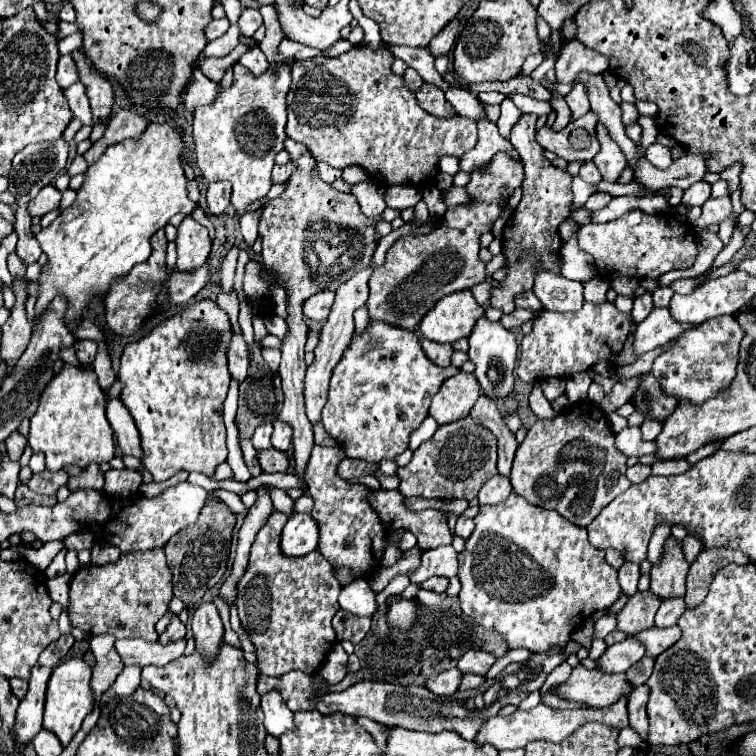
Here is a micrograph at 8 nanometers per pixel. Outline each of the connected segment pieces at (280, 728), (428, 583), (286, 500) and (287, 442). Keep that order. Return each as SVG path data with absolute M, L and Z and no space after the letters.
M278 688L260 696L260 708L264 712L264 728L268 730L268 734L278 738L282 732L294 728L294 720L292 720L294 712L282 700Z
M428 578L422 584L424 590L432 590L432 592L446 592L446 586L448 586L448 578Z
M270 486L268 490L270 490L270 496L272 496L274 508L276 510L282 510L282 512L288 512L288 516L292 516L294 512L290 512L290 510L292 510L294 500L286 494L286 490L280 490L280 488L274 488L274 486Z
M274 424L274 432L272 432L272 448L280 450L280 452L288 452L292 446L292 428L288 428L288 424Z

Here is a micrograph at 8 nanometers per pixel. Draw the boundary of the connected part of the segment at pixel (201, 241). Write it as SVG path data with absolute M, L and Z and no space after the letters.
M186 216L178 226L176 250L178 250L176 270L198 268L208 260L208 254L210 254L208 230L192 216Z

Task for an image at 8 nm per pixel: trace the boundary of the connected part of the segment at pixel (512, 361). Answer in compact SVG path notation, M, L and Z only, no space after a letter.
M482 316L472 334L468 336L468 356L476 364L476 380L482 386L482 392L488 398L494 396L508 396L514 386L514 368L516 368L516 354L518 354L518 342L510 330L502 326L502 322L490 322L486 316Z

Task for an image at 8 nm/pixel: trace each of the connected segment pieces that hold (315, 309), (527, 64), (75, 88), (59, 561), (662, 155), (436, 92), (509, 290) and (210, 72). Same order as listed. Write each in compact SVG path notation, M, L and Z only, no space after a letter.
M330 290L318 292L316 296L306 300L304 316L310 318L310 320L316 320L316 322L324 322L328 318L328 314L330 314L332 302L334 302L334 292L330 292Z
M536 53L528 56L522 65L520 74L522 74L523 76L530 75L530 74L523 74L523 71L527 73L532 72L535 68L537 68L542 63L543 59L544 56L541 53Z
M80 82L72 84L70 88L66 88L66 90L64 90L64 96L66 96L68 106L70 106L70 110L72 110L74 116L78 116L84 124L86 124L88 120L92 120L90 110L88 110L88 98L86 98L84 86L82 86Z
M62 550L54 560L52 560L52 564L44 570L44 574L46 574L46 578L54 578L54 576L60 576L60 574L64 574L66 572L66 564L64 564L64 554L66 554L66 550Z
M652 144L648 150L646 150L646 158L656 166L656 168L668 168L672 164L672 158L670 158L670 148L662 146L662 144Z
M422 84L418 90L416 90L416 100L418 104L430 112L432 116L438 116L438 118L448 118L448 116L456 116L454 108L448 104L448 100L444 98L444 92L432 84Z
M522 114L518 122L512 126L510 144L518 150L522 162L524 162L524 194L514 210L514 214L508 218L504 232L502 232L502 252L506 256L506 270L508 278L500 284L500 288L492 288L492 306L510 314L514 310L514 296L520 292L532 290L536 272L540 268L560 272L558 260L560 260L560 234L558 224L570 214L572 206L572 190L570 182L572 176L564 170L554 168L546 158L534 140L536 134L536 114Z
M238 44L228 56L222 56L222 58L206 58L206 56L198 56L198 62L196 62L196 66L204 72L204 76L208 76L212 82L220 82L222 80L222 76L224 76L224 72L226 72L226 68L228 66L232 66L232 64L236 64L238 62L238 58L244 54L244 52L248 52L250 50L250 46L244 46L244 44Z

